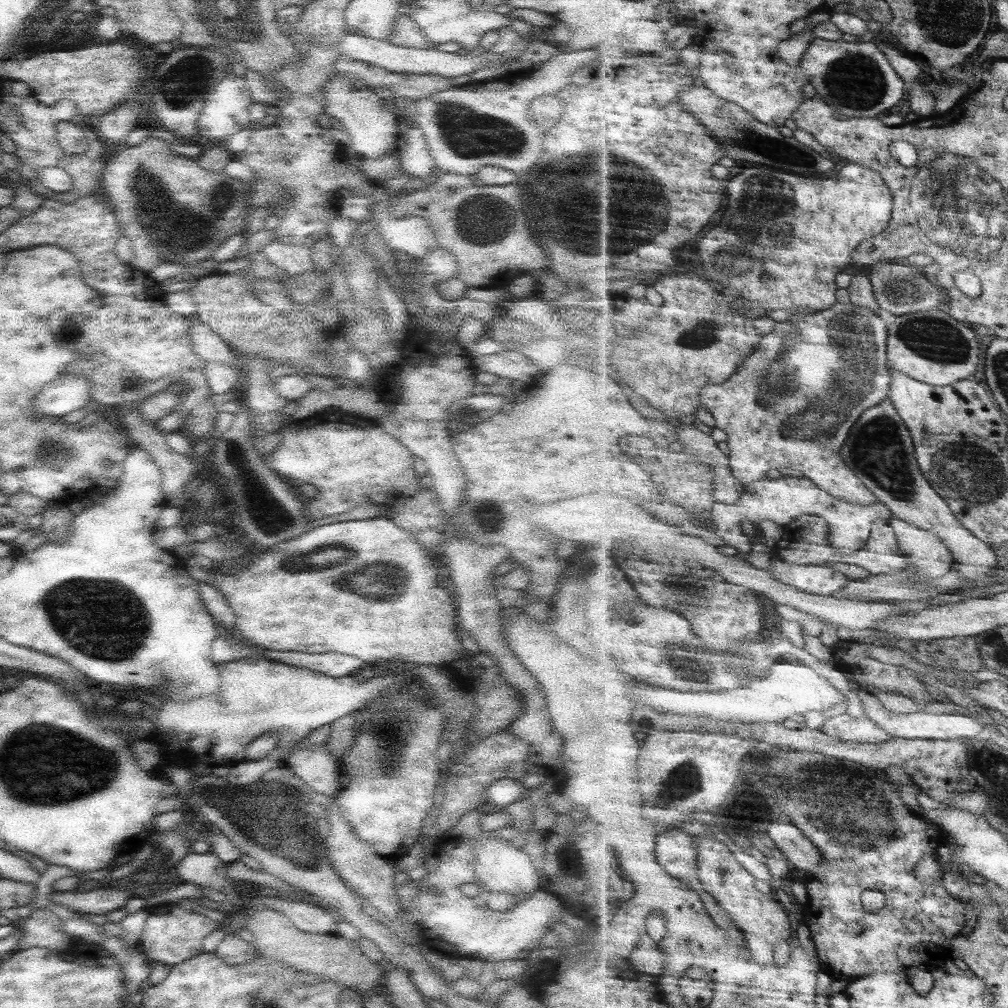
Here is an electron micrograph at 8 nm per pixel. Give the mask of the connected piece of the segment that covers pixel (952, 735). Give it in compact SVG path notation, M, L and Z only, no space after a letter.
M866 688L858 690L861 700L864 700L866 716L870 717L878 726L885 728L896 738L920 739L920 740L956 740L978 739L987 735L985 724L973 715L962 714L934 714L930 710L922 709L913 713L898 714L892 712L875 694Z

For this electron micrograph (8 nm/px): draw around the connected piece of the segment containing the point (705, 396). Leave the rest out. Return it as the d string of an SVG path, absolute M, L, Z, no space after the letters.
M853 302L848 304L838 303L836 306L822 312L814 314L799 313L791 317L789 321L777 323L771 333L765 333L757 349L749 356L744 366L740 366L739 371L730 381L722 385L708 385L700 393L704 406L710 409L717 421L717 428L724 431L728 436L730 446L731 468L738 480L749 485L766 477L770 470L780 470L781 468L790 468L802 472L806 478L810 478L819 485L822 490L829 492L832 496L852 502L862 507L874 506L879 502L879 498L866 486L861 477L856 476L854 469L846 464L846 458L842 456L842 446L846 446L850 432L854 426L861 420L867 411L888 400L892 392L893 372L889 363L889 325L880 314L874 312L874 309L864 308L862 305L855 305Z

